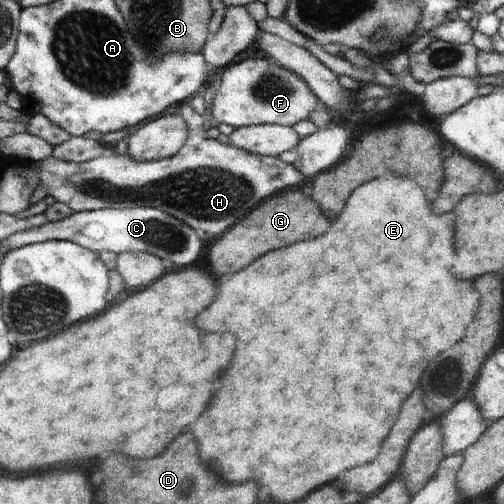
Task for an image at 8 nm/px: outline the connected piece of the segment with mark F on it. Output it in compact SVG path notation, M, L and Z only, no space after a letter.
M248 58L244 62L238 62L228 68L220 81L216 90L215 98L210 102L210 116L213 116L219 123L232 125L234 129L248 127L251 125L278 124L292 127L302 118L308 116L310 108L316 104L316 96L308 90L302 77L297 76L290 70L278 65L271 58Z

